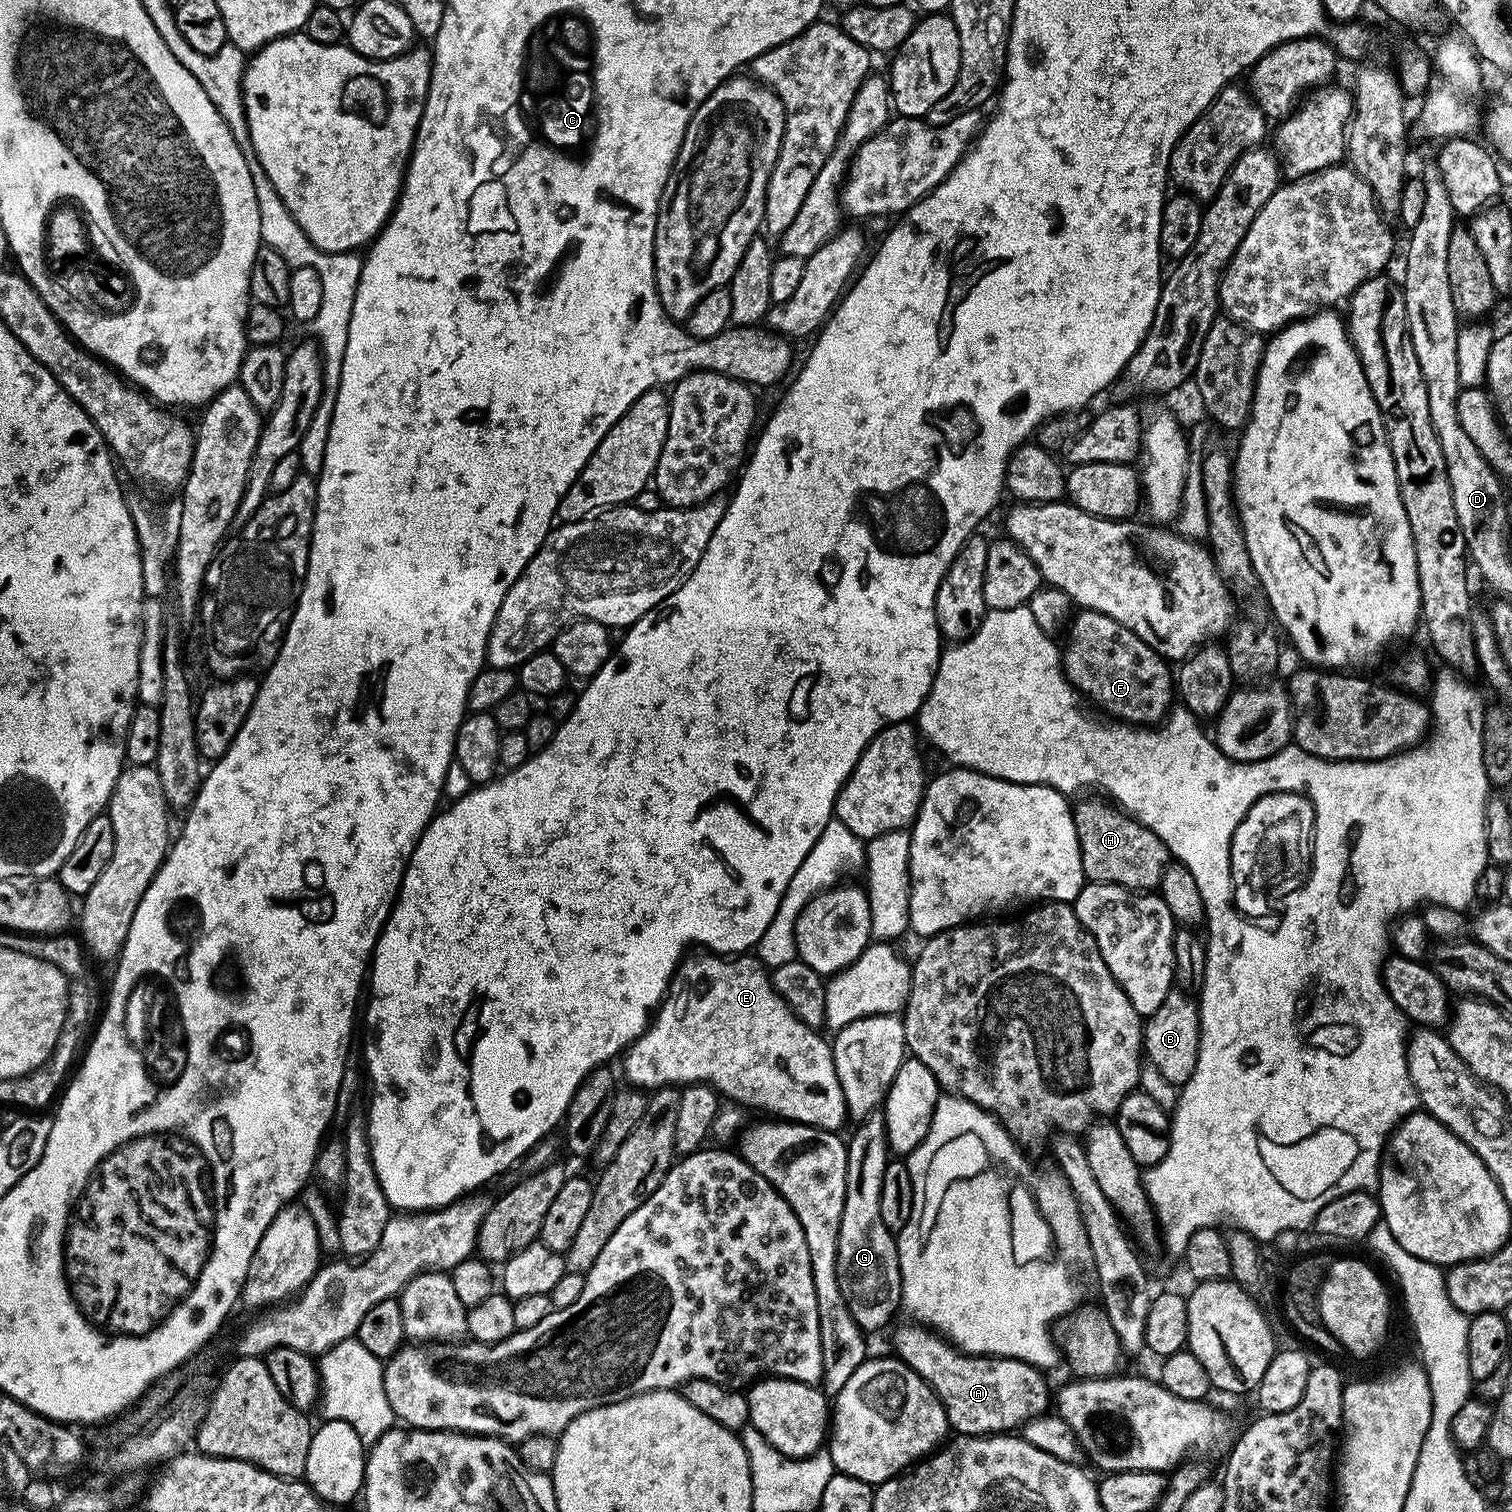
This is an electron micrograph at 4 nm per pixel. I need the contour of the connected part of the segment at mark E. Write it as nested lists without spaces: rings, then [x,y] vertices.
[[[704,954],[708,956],[685,955],[676,965],[676,975],[669,983],[668,991],[660,1005],[651,1017],[648,1029],[623,1053],[624,1076],[633,1089],[655,1090],[657,1088],[671,1088],[673,1086],[687,1086],[689,1084],[702,1084],[707,1082],[715,1088],[721,1097],[729,1096],[731,1103],[736,1106],[748,1108],[761,1108],[764,1112],[773,1112],[773,1117],[793,1124],[810,1124],[819,1126],[826,1132],[836,1132],[843,1126],[844,1120],[849,1119],[848,1107],[844,1102],[842,1088],[838,1082],[838,1074],[834,1070],[832,1046],[827,1039],[823,1040],[817,1029],[810,1028],[797,1018],[784,999],[776,993],[772,984],[769,969],[761,964],[752,954],[740,954],[735,958],[725,958],[720,954]]]

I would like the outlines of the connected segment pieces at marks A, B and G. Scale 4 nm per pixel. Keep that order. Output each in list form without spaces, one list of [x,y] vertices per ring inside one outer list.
[[[907,1323],[892,1336],[892,1348],[896,1351],[893,1353],[936,1391],[953,1433],[960,1436],[1008,1434],[1049,1411],[1050,1392],[1048,1396],[1048,1384],[1041,1369],[1024,1360],[1005,1360],[1003,1356],[967,1355],[929,1327]]]
[[[1173,990],[1162,998],[1162,1006],[1147,1017],[1142,1028],[1142,1052],[1147,1063],[1153,1064],[1173,1086],[1182,1086],[1194,1074],[1200,1049],[1200,1009],[1197,1001],[1187,992]]]
[[[877,1110],[870,1113],[865,1120],[855,1125],[852,1137],[847,1137],[848,1157],[846,1158],[846,1198],[842,1202],[842,1222],[838,1226],[838,1258],[836,1259],[836,1277],[838,1290],[842,1290],[842,1298],[854,1322],[872,1334],[884,1328],[892,1320],[900,1302],[900,1259],[896,1249],[896,1236],[886,1230],[886,1222],[882,1222],[882,1210],[878,1202],[882,1202],[882,1174],[886,1174],[886,1166],[890,1159],[888,1135],[886,1134],[884,1113]]]

